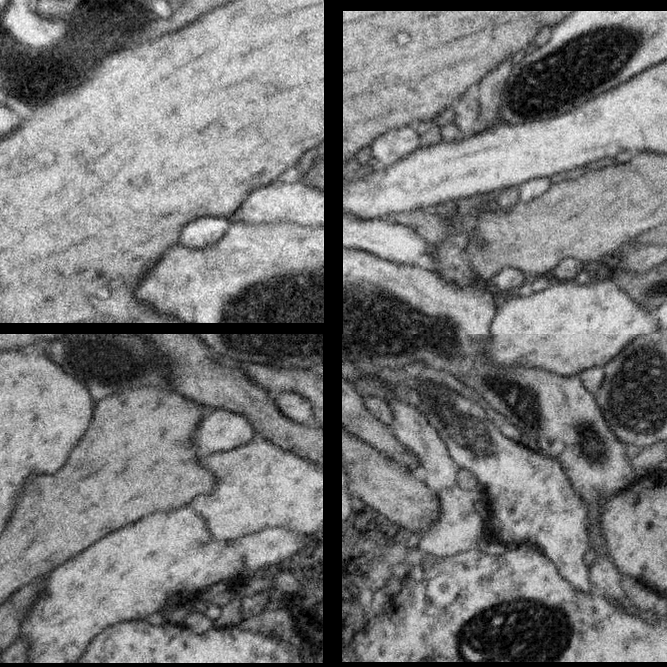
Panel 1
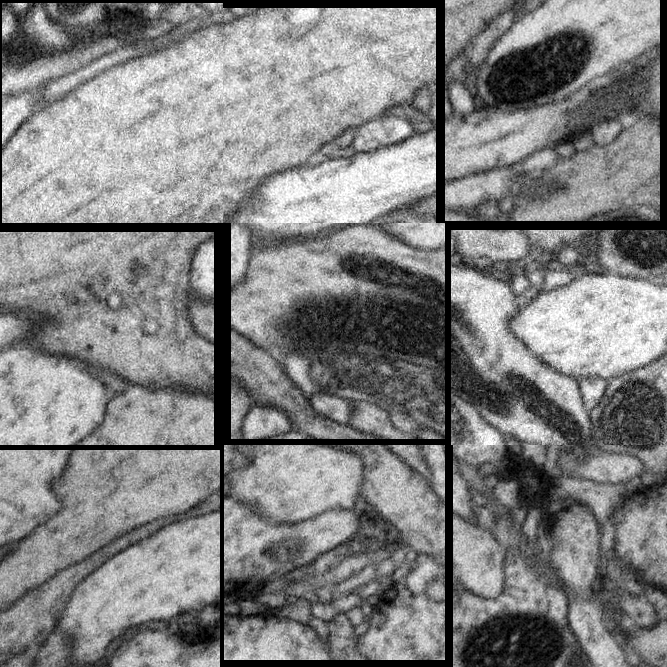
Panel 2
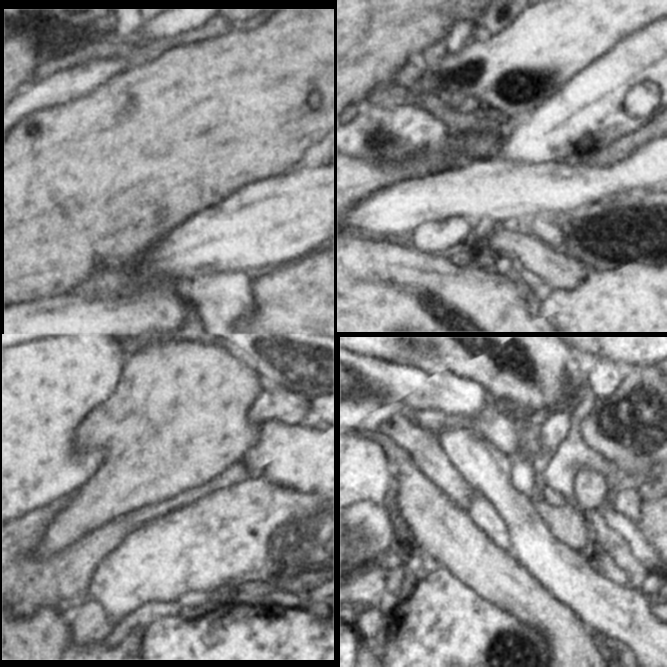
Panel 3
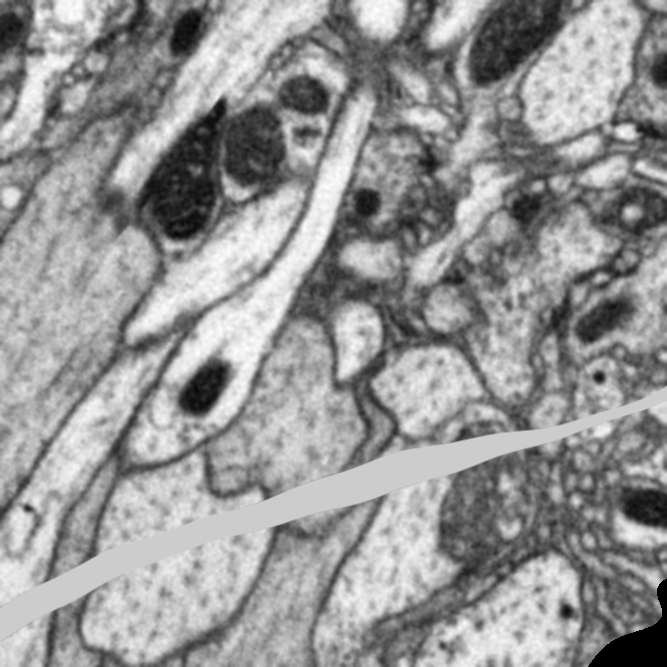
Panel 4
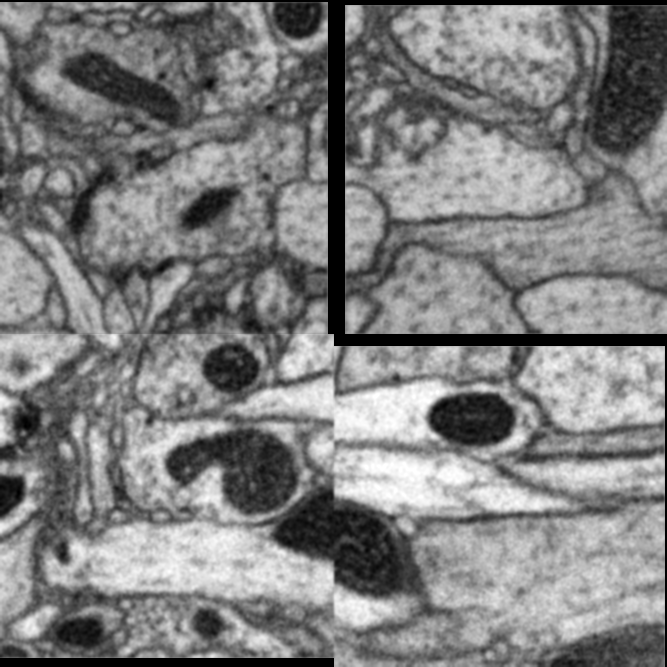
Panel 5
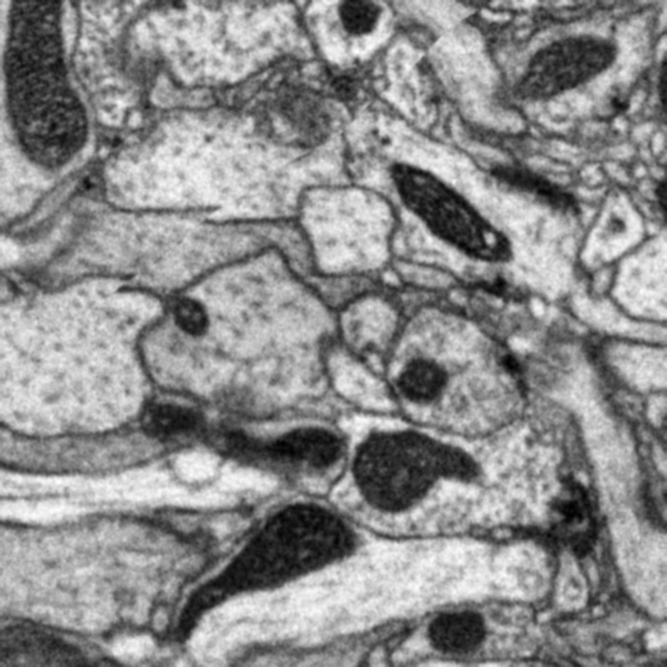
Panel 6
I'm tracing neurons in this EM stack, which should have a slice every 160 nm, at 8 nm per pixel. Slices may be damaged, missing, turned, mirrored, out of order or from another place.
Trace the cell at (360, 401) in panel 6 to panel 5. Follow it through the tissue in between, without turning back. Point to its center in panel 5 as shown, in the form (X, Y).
(312, 348)

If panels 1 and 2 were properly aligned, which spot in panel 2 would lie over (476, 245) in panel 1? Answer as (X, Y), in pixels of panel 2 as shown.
(473, 242)

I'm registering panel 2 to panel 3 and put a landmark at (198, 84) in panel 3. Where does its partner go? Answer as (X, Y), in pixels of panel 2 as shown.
(203, 74)

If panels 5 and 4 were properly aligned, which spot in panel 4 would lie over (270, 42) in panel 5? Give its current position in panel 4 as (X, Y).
(612, 456)

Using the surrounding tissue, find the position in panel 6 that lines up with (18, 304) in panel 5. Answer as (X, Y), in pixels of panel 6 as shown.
(635, 304)

